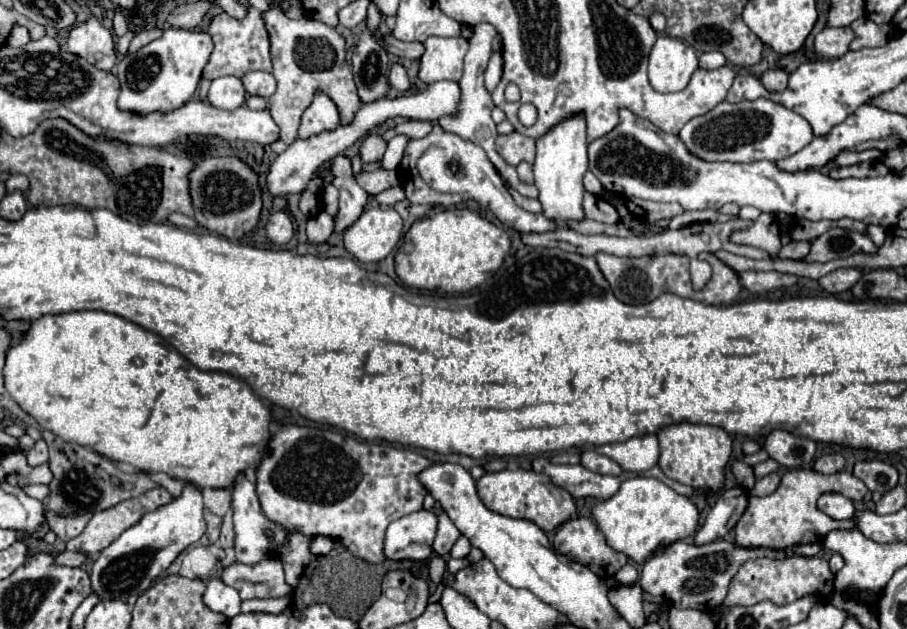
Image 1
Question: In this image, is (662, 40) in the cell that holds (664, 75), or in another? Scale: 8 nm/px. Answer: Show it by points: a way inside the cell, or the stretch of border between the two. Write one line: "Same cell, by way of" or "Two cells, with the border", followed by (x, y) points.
Same cell, by way of (660, 58)

